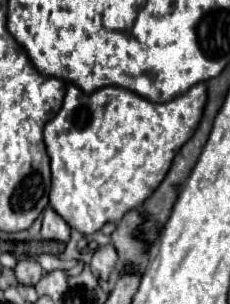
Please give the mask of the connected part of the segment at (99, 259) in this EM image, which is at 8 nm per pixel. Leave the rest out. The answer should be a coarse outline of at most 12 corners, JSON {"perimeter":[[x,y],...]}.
{"perimeter":[[112,244],[98,246],[90,268],[96,278],[108,280],[116,268],[118,254]]}

